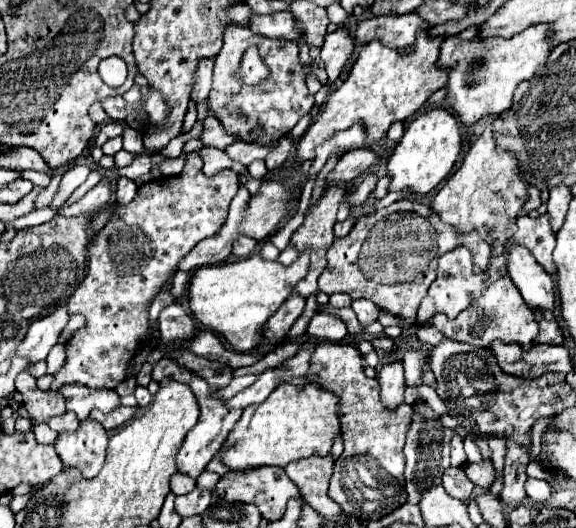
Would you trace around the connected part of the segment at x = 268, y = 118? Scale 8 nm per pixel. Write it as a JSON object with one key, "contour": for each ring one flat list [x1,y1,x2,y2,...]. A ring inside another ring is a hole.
{"contour":[[228,25,224,31,224,45,222,51,216,57,214,65,214,79,212,79,212,91,208,95,210,111,216,119,224,123,224,127,238,135,242,141,252,141,250,131,254,127,264,127,264,135,256,141,262,145,268,145,282,135,290,133,292,127,298,123,300,117,304,117,314,107,314,95,308,93,306,81,302,75,302,65,298,59,298,45,294,41,286,39,268,39,262,35,254,35,248,31,248,27,240,25],[248,47,258,48,264,65,270,69,270,77,260,81,258,85,246,85,236,79,236,73,240,71,242,55]]}

